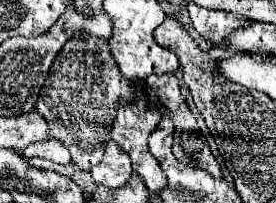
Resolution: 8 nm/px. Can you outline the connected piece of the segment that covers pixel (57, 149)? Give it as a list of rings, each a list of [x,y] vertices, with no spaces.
[[[50,139],[50,141],[28,145],[24,149],[24,157],[26,159],[28,157],[44,157],[44,159],[50,159],[50,161],[60,163],[60,165],[68,165],[70,163],[70,151],[58,139]]]

